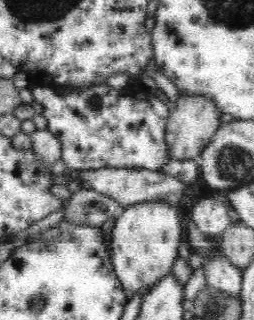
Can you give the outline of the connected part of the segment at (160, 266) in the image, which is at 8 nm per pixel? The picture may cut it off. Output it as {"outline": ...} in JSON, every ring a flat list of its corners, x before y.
{"outline":[[143,200,123,207,116,217,112,230,110,254,121,288,129,293,148,293,172,271,179,257,179,235,181,235,179,212,165,200]]}

